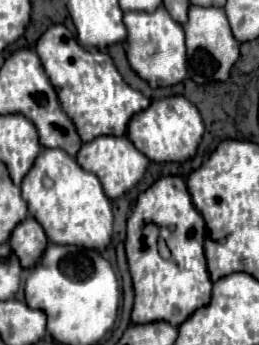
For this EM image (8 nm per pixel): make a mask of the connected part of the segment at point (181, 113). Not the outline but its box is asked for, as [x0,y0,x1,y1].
[128,95,204,161]

